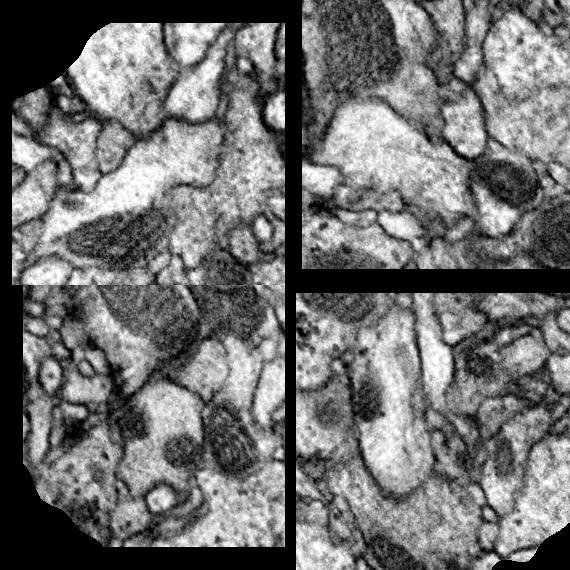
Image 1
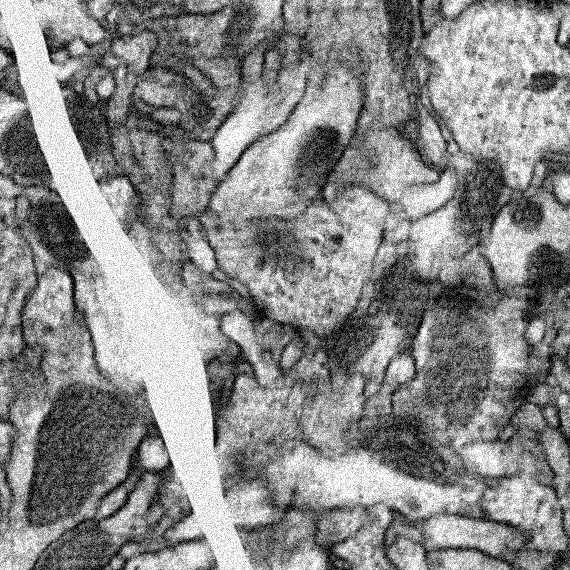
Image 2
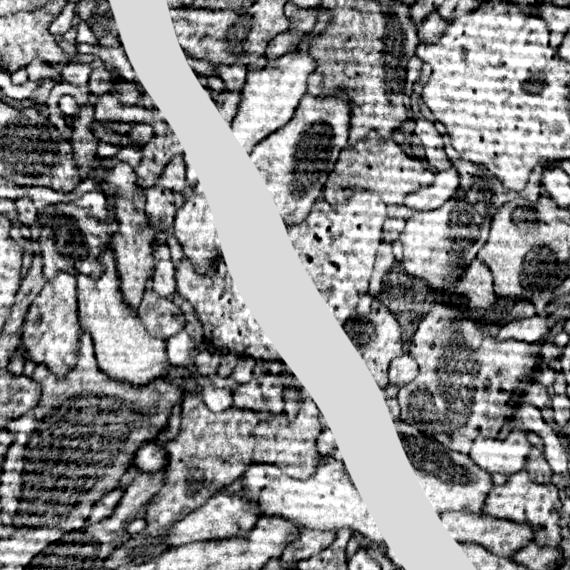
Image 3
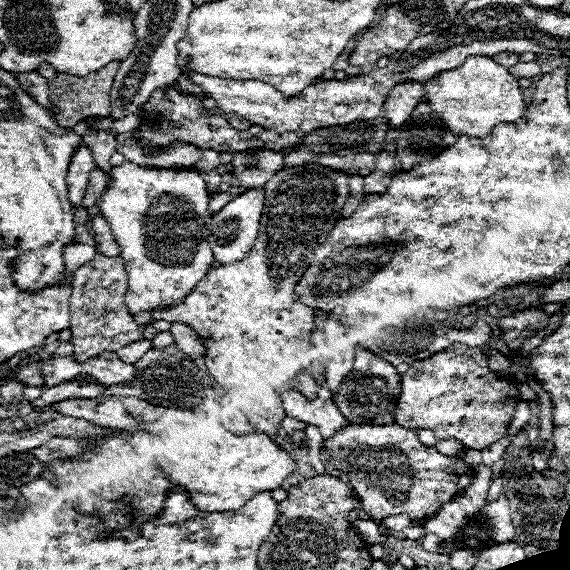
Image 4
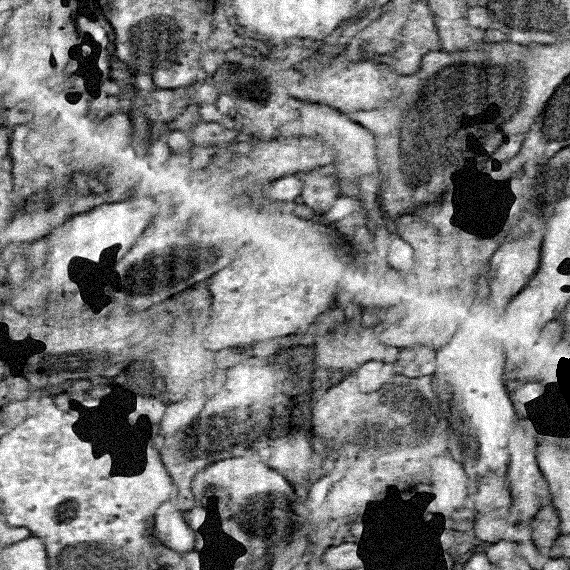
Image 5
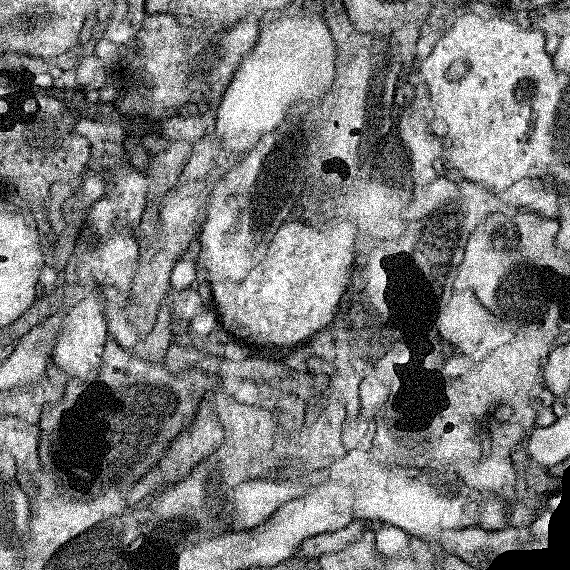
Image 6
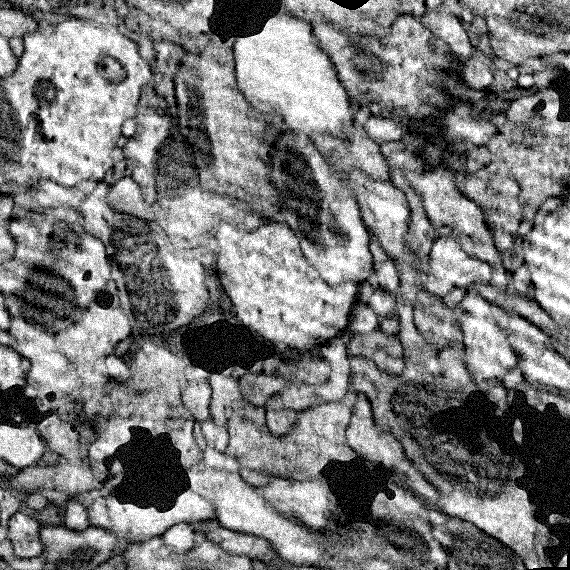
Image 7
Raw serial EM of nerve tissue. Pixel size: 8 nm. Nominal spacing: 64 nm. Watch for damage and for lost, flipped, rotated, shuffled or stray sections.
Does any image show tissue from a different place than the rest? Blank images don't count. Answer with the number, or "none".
4

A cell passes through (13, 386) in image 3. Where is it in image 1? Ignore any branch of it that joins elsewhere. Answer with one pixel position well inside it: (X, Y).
(448, 15)

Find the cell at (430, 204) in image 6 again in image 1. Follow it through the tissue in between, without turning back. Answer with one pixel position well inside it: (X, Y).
(276, 381)

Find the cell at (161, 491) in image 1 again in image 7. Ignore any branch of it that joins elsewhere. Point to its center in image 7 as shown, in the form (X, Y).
(54, 196)

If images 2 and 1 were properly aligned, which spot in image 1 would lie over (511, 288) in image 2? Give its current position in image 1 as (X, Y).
(144, 380)

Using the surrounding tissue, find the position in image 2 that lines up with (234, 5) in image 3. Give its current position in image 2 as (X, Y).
(228, 9)

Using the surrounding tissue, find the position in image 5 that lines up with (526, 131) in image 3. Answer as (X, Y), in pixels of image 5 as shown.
(116, 501)

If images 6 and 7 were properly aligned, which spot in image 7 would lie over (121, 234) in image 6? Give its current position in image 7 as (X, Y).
(448, 234)

